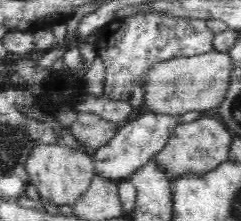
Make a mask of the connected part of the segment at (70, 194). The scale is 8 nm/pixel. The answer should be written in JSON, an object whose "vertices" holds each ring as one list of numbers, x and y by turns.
{"vertices":[[55,141,53,144,34,145,26,157,26,172,28,180,39,192,41,200,49,200,56,205,73,204,89,188,94,174,94,157,86,152,77,151,68,146,61,146]]}

